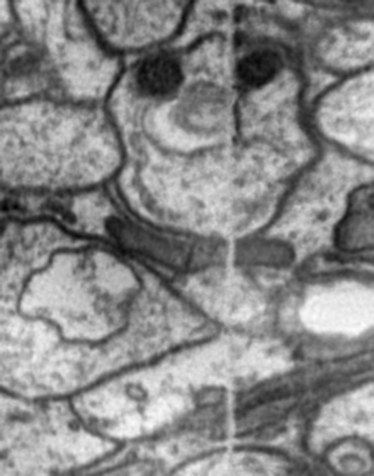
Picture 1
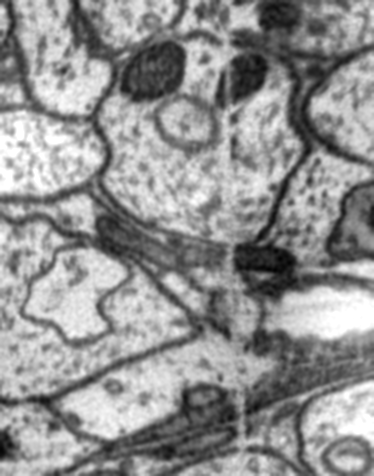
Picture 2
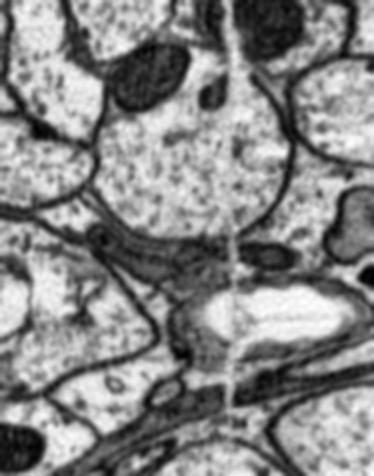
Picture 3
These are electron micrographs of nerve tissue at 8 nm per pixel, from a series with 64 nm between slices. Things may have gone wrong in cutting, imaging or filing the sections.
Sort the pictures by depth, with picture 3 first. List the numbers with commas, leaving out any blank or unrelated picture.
3, 2, 1

